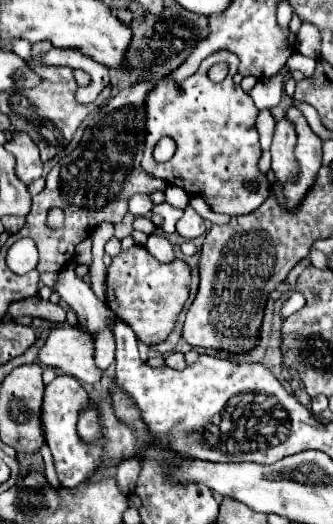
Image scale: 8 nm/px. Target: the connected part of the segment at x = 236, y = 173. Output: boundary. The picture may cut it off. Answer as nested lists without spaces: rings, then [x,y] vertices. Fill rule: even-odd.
[[[220,50],[208,56],[196,74],[178,82],[170,78],[146,78],[152,82],[152,90],[146,94],[146,148],[142,158],[142,168],[166,180],[168,186],[178,186],[190,196],[200,196],[212,212],[242,216],[254,212],[270,194],[272,184],[264,172],[258,170],[258,160],[262,156],[258,132],[254,128],[258,108],[252,98],[234,84],[234,74],[238,72],[238,58]],[[216,62],[228,62],[230,72],[224,82],[214,84],[208,80],[208,68]],[[162,136],[170,136],[176,142],[176,154],[168,164],[158,164],[152,158],[152,150]],[[246,180],[258,180],[258,192],[246,190]]]

